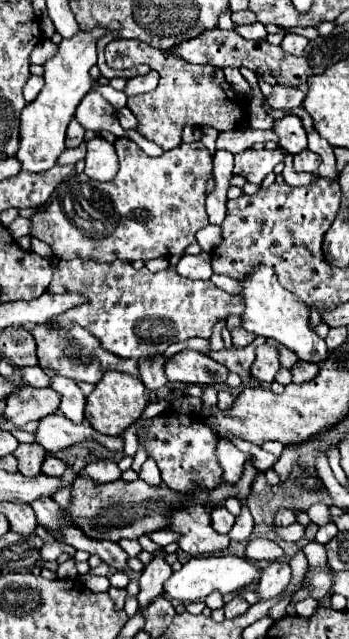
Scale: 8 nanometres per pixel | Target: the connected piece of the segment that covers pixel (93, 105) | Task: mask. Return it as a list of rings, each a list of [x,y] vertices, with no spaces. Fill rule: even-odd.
[[[91,90],[81,104],[77,106],[75,112],[77,122],[85,128],[85,130],[93,130],[93,132],[101,132],[101,130],[109,130],[113,132],[117,138],[126,137],[137,143],[139,148],[151,157],[158,157],[164,153],[164,150],[155,143],[147,140],[135,130],[124,130],[119,126],[117,114],[111,108],[111,104],[99,96],[99,92]]]

